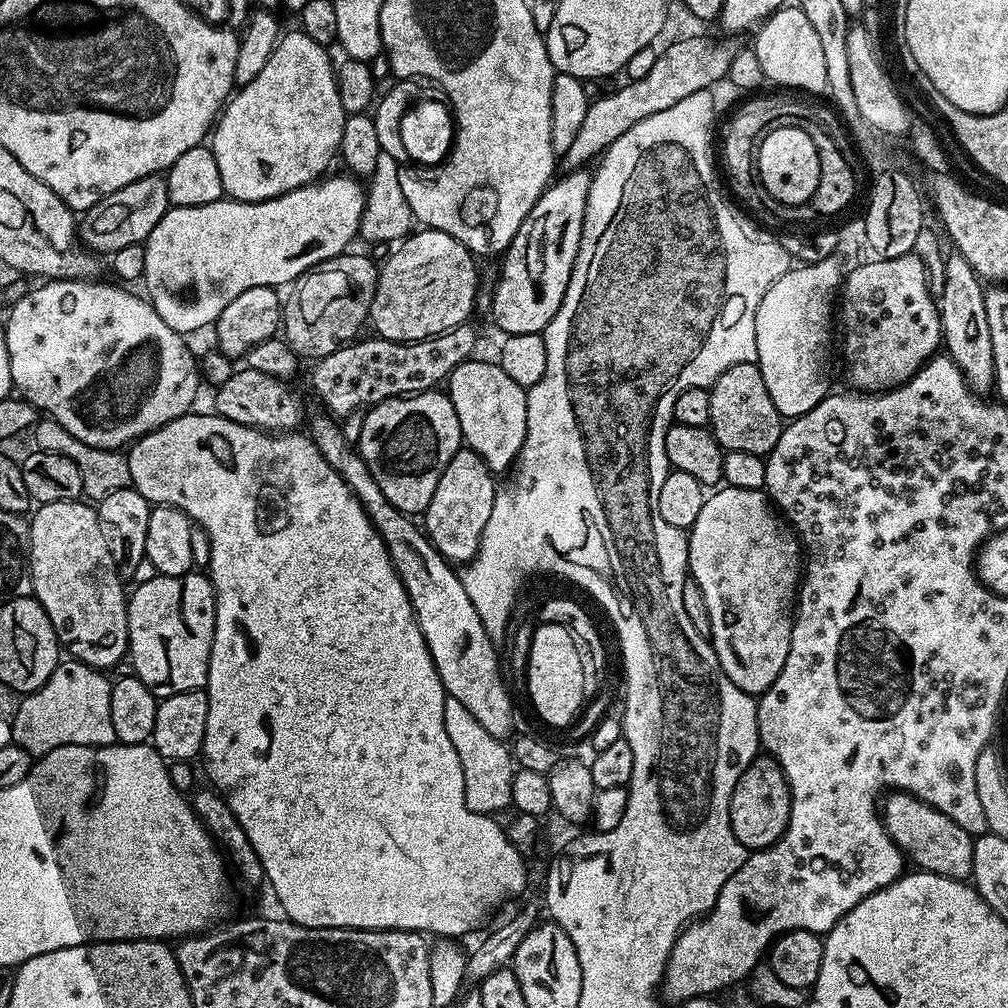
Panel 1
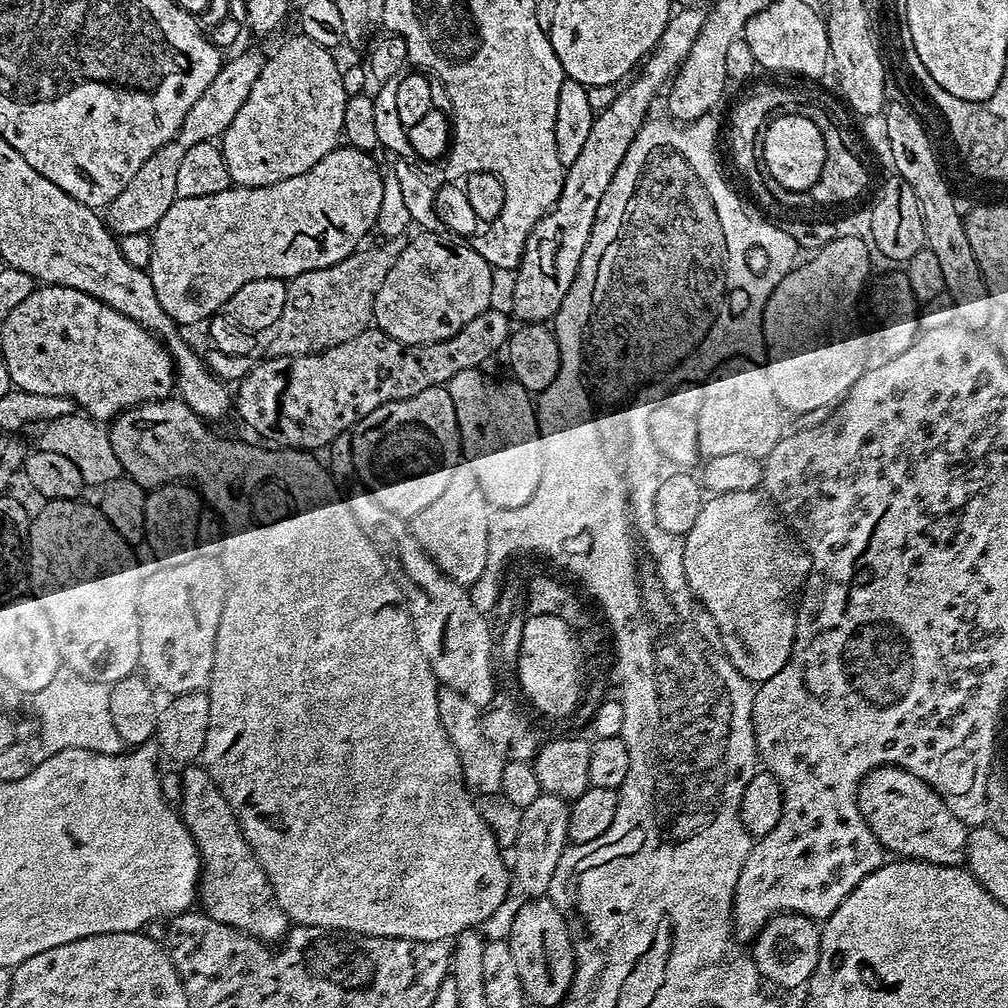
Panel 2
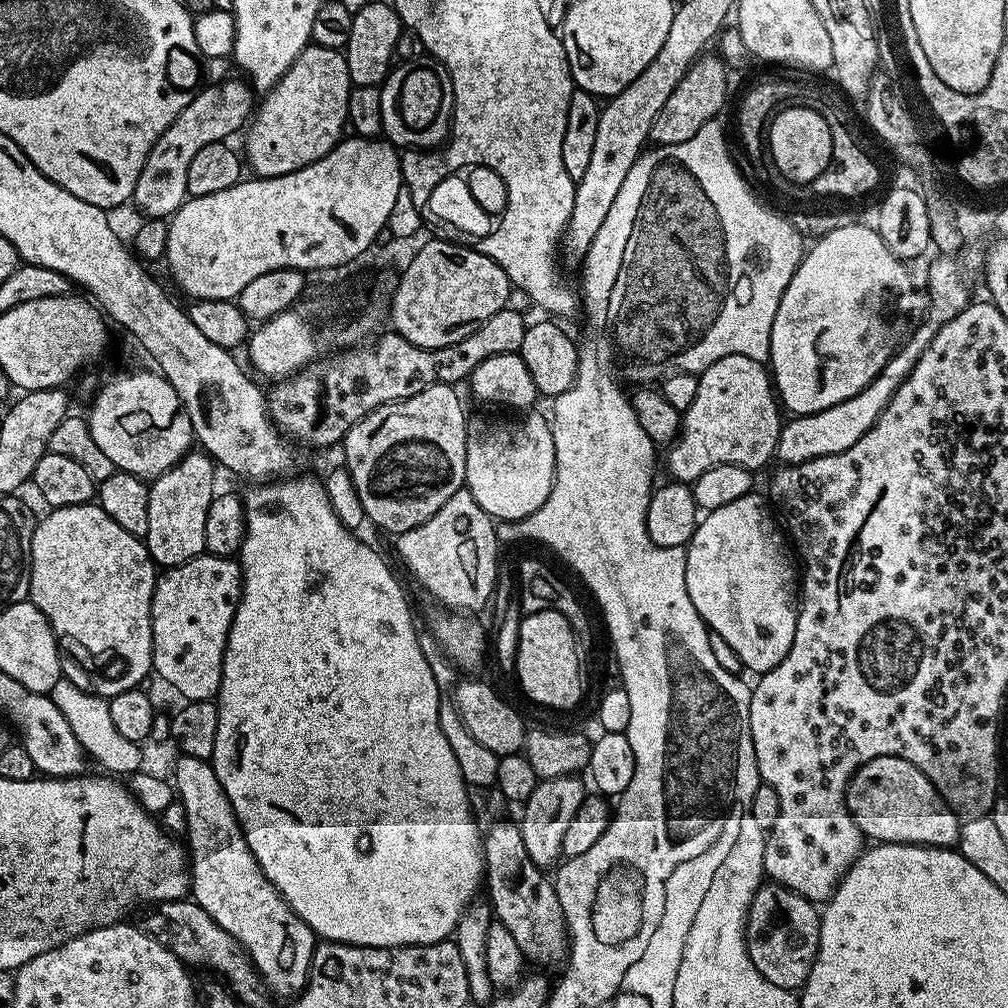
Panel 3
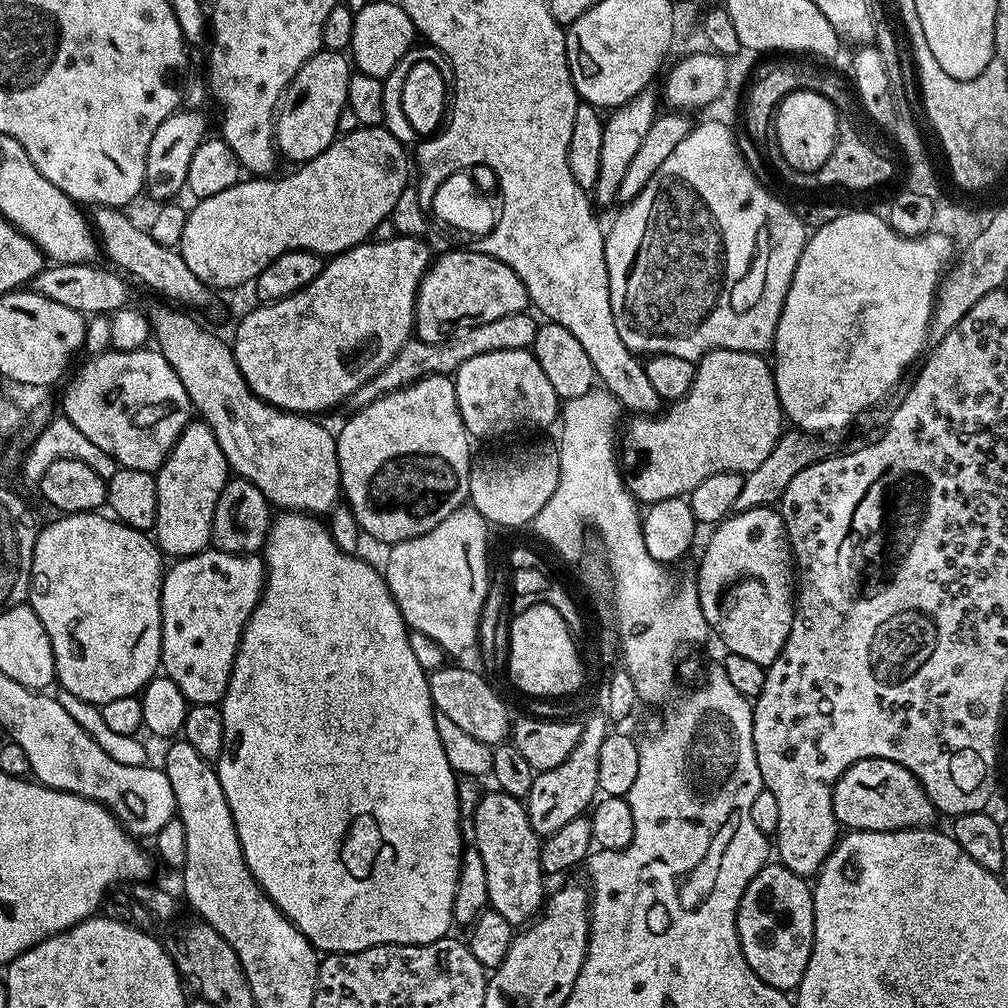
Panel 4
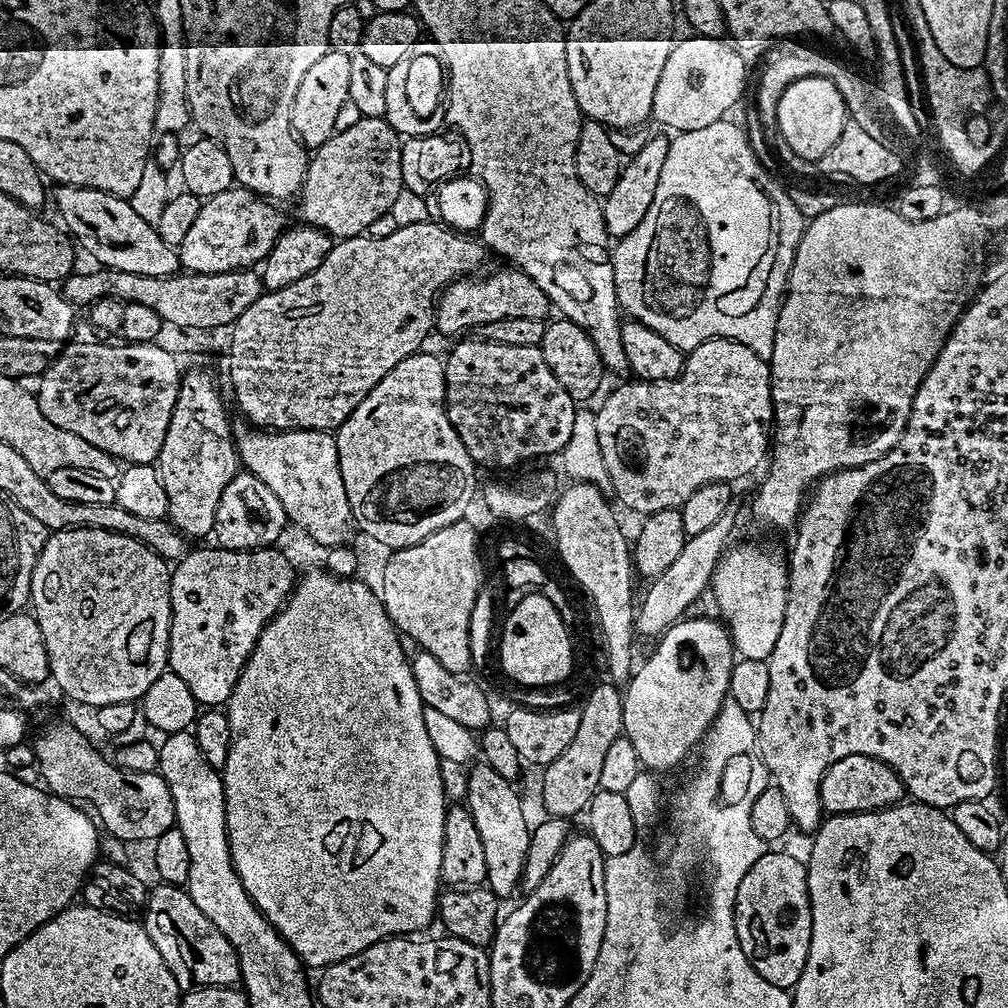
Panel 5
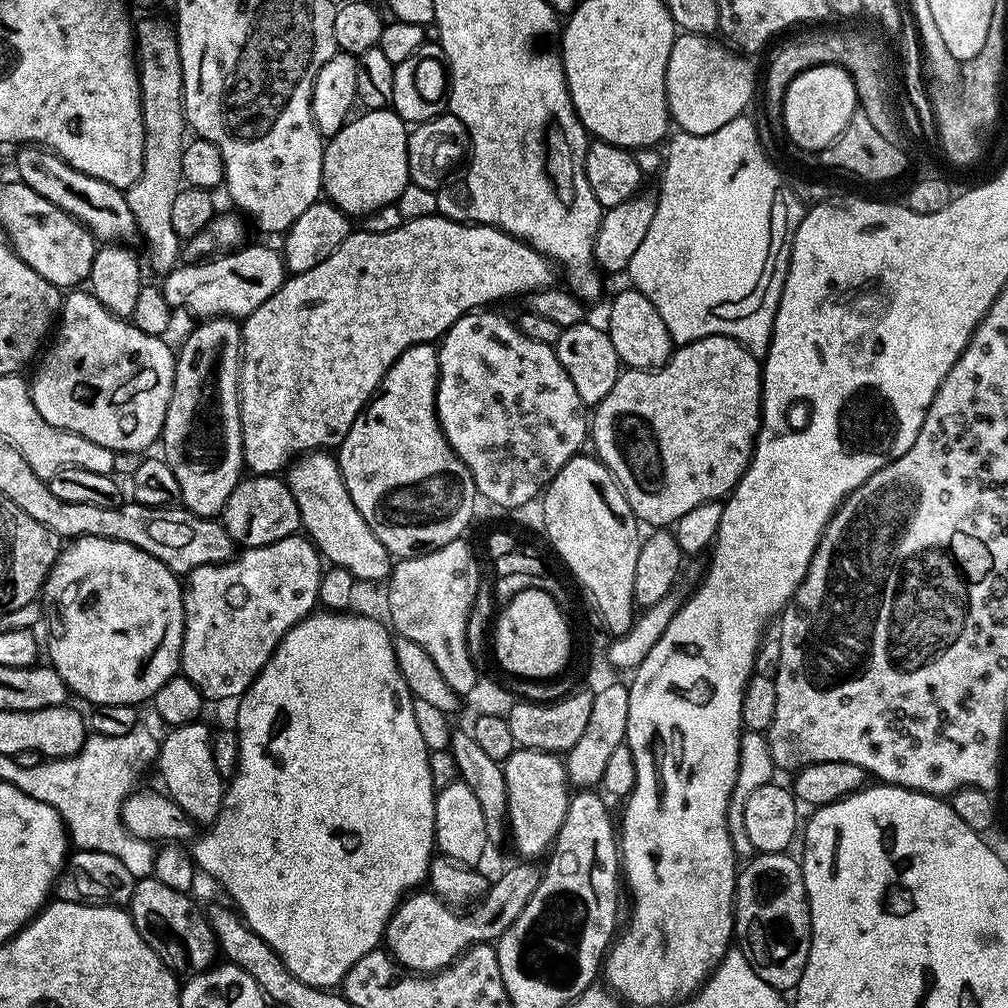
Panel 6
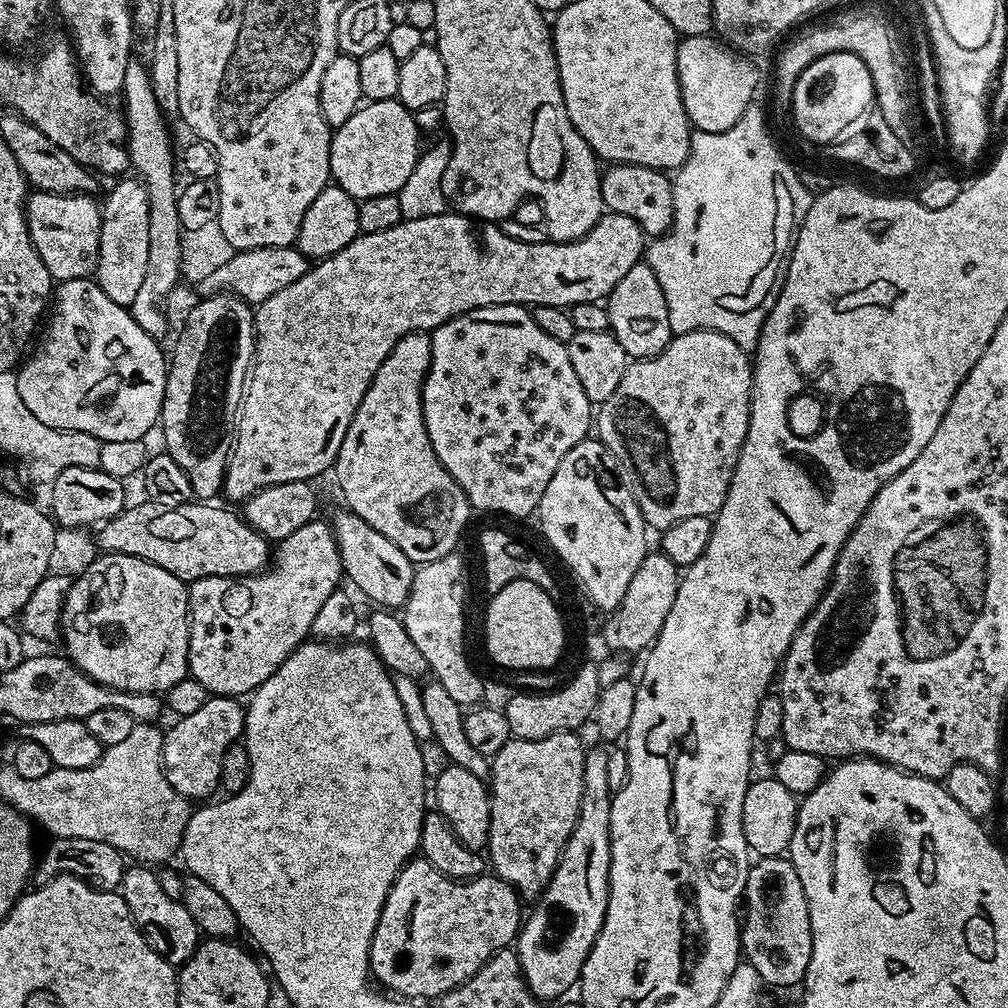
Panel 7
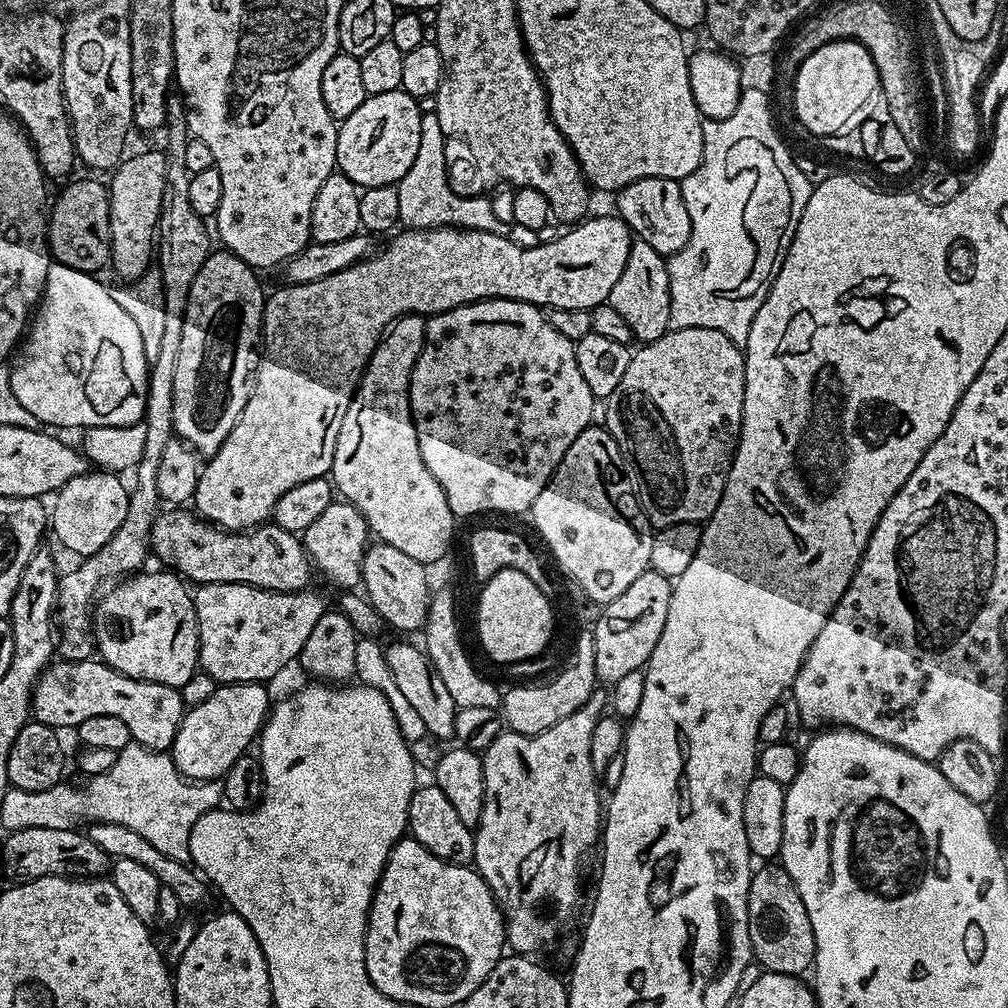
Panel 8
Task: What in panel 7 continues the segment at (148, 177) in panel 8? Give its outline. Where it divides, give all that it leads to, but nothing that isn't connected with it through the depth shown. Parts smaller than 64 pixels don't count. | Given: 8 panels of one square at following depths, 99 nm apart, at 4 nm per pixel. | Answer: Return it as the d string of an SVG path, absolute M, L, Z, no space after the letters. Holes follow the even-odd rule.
M123 177L109 192L102 202L99 260L96 263L94 279L99 288L112 302L131 307L139 287L146 276L147 255L149 246L149 195L146 194L144 183L137 177Z

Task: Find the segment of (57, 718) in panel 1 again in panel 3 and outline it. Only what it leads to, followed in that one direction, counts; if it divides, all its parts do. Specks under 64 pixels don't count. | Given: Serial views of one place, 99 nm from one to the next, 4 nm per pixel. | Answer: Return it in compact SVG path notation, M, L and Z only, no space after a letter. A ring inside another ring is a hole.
M63 678L52 687L50 697L66 718L66 722L70 724L70 729L84 748L86 756L91 761L97 760L104 767L101 769L105 773L128 778L139 772L142 759L140 744L135 740L122 738L121 732L114 727L114 721L110 718L110 706L105 697L95 696L92 692L82 690L74 686L74 682Z

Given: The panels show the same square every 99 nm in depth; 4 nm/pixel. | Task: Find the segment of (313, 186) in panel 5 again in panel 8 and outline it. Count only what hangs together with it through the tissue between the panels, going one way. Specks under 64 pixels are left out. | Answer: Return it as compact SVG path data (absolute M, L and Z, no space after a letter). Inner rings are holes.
M401 87L368 96L362 106L339 125L337 169L361 189L399 184L406 170L410 170L414 154L418 154L421 115L417 97L406 94Z

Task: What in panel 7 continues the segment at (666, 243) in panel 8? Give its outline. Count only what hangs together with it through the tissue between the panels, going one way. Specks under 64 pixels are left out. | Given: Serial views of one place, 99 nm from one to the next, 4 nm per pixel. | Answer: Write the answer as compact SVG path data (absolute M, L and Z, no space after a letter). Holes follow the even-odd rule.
M612 164L603 169L600 177L602 202L608 212L617 212L626 218L634 218L645 237L663 236L672 226L676 207L672 197L672 180L661 169L637 164Z

